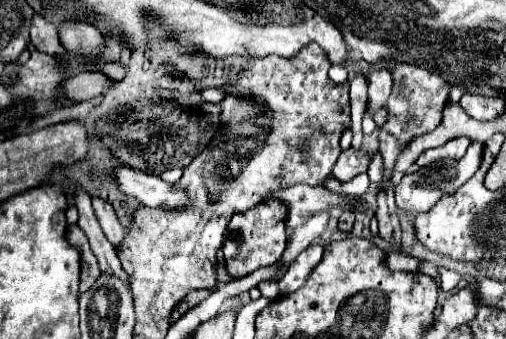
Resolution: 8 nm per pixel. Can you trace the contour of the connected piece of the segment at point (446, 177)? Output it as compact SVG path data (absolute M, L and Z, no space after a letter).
M471 140L471 144L469 144L463 158L447 160L447 162L445 160L443 162L433 162L433 164L417 170L413 174L405 174L403 180L399 182L397 190L395 190L399 210L403 210L409 216L409 220L413 220L421 212L429 212L443 196L453 194L459 186L463 186L479 170L481 154L483 154L483 144L479 140Z

